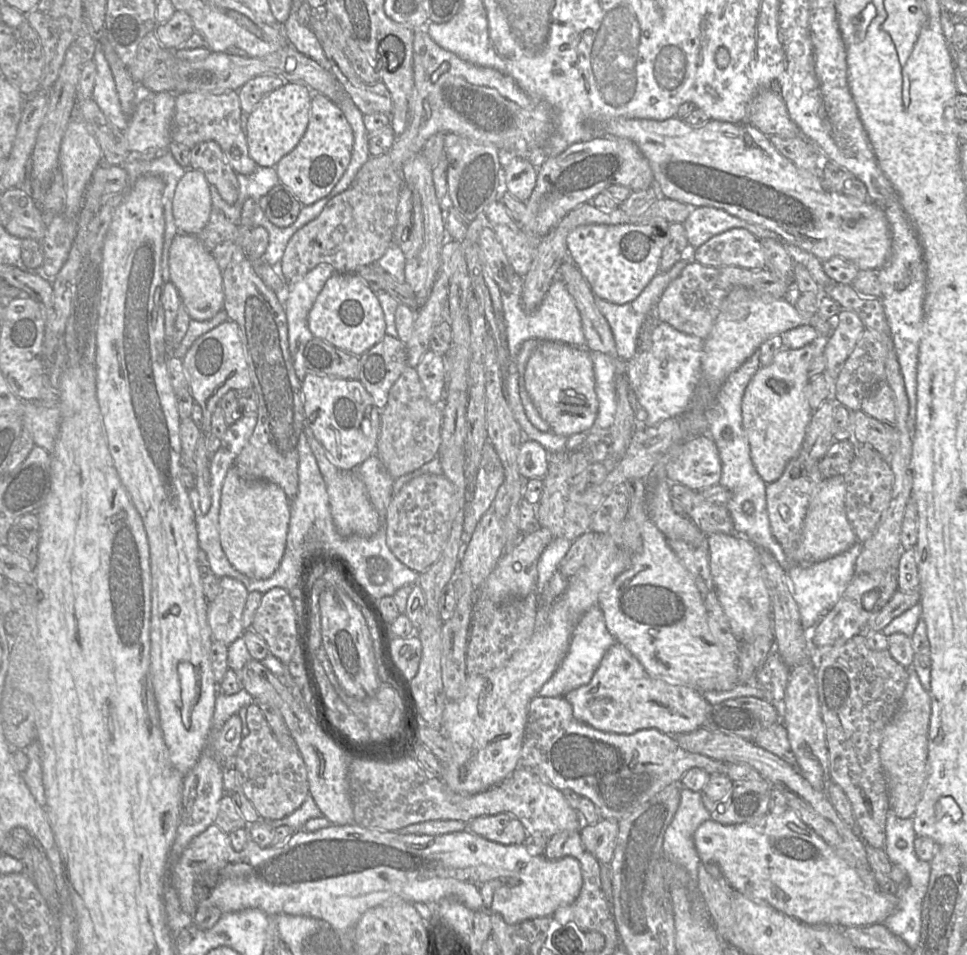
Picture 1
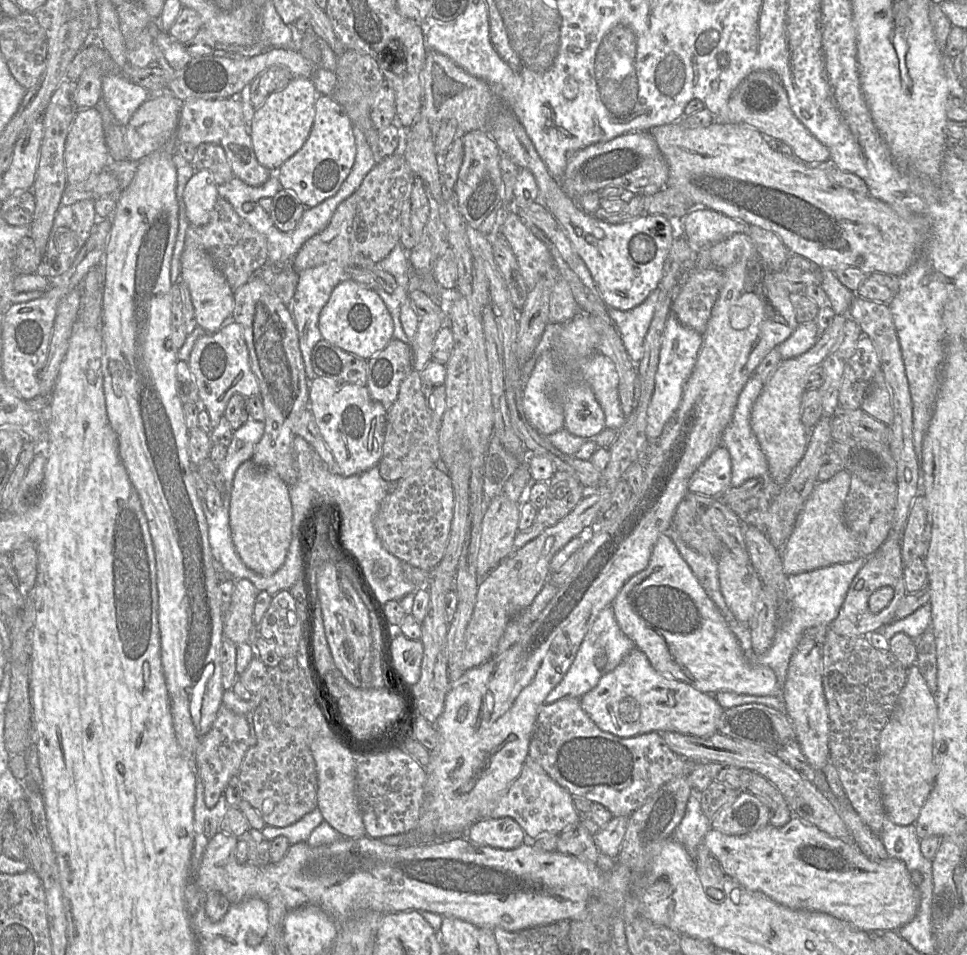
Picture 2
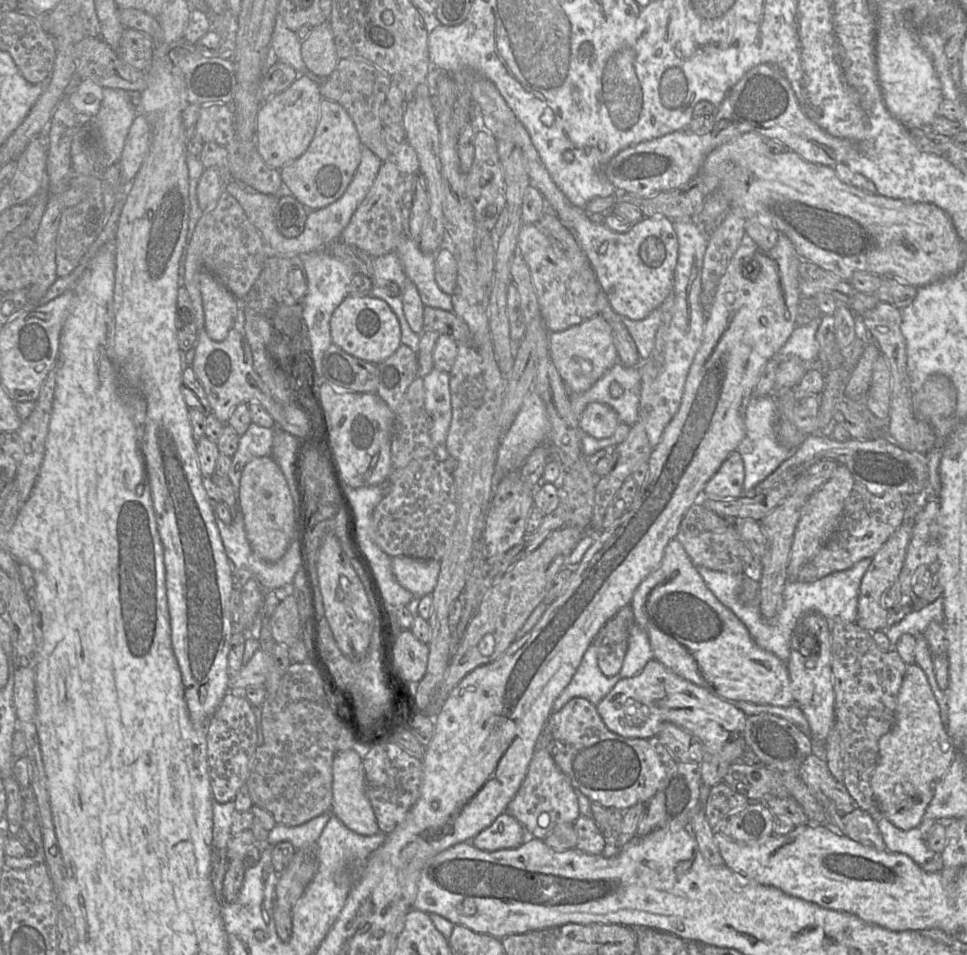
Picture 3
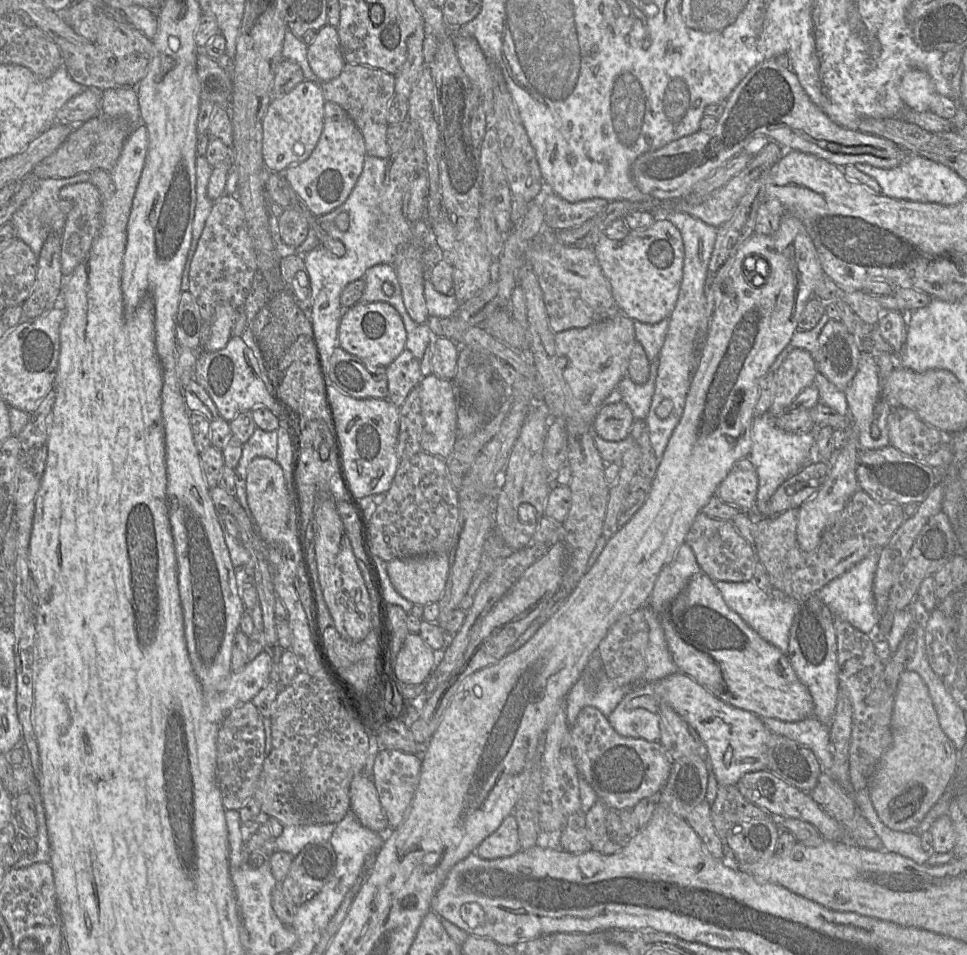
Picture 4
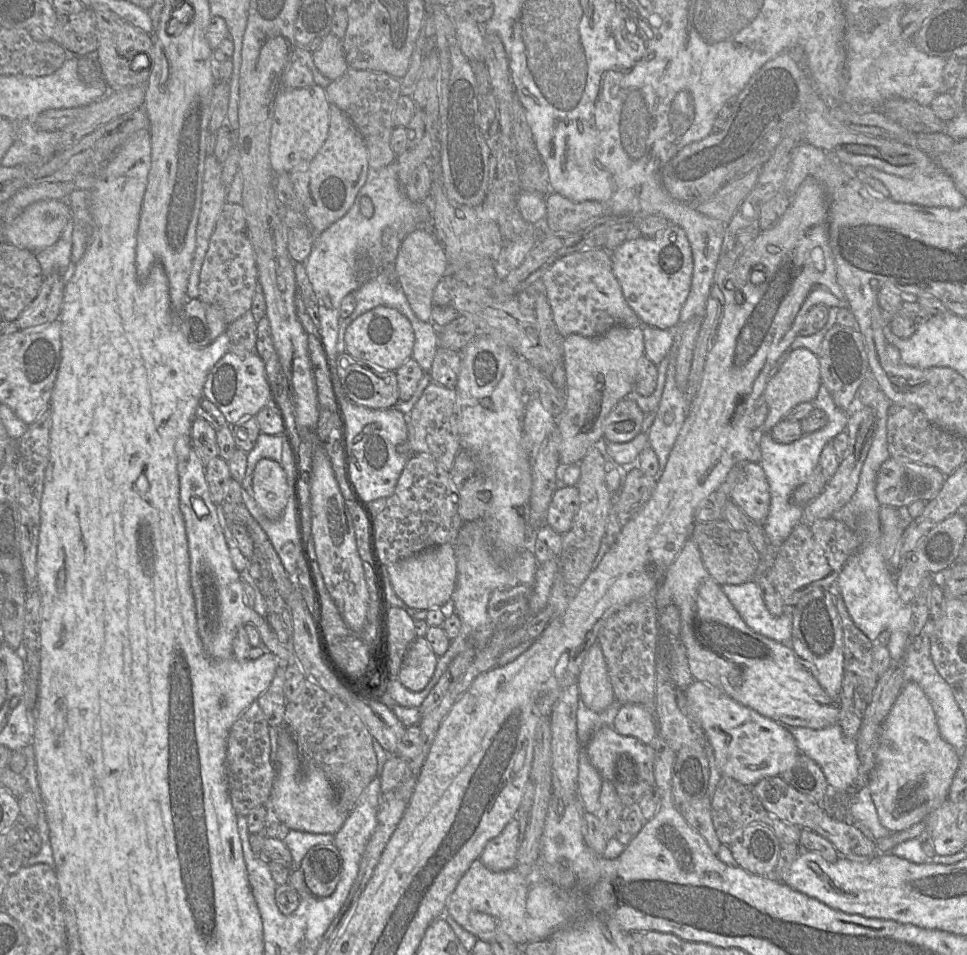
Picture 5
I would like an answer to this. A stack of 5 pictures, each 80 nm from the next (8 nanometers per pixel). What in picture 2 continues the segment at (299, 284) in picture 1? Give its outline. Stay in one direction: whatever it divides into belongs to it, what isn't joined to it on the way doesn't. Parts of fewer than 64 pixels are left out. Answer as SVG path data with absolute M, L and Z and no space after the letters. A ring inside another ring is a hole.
M338 263L322 264L299 273L299 281L295 293L287 305L291 313L299 338L299 348L303 360L310 360L313 347L322 340L318 327L319 315L328 302L333 289L342 281L350 279L350 271Z

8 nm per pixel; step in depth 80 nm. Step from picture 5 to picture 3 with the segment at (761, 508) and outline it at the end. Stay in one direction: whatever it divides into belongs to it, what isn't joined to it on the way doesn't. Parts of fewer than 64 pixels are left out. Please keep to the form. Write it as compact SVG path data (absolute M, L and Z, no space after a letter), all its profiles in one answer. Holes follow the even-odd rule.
M734 451L707 482L703 496L736 498L744 493L745 469L741 455Z

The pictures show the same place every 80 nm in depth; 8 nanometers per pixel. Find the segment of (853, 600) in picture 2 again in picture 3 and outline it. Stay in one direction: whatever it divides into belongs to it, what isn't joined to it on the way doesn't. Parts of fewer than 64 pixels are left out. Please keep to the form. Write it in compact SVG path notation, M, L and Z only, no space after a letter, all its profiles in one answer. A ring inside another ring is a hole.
M904 522L901 524L872 557L871 564L861 580L858 596L858 612L855 623L863 630L869 632L886 630L890 626L900 622L916 608L913 595L912 597L906 597L905 594L903 594L900 601L891 609L885 609L880 604L882 594L898 580L902 571L907 547L912 536L912 525L913 522Z

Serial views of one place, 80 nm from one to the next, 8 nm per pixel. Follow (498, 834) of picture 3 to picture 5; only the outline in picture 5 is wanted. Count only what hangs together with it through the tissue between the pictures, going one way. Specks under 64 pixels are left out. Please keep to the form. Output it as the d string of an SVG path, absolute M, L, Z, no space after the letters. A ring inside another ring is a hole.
M511 820L496 837L487 842L479 860L491 871L502 872L517 865L519 822Z

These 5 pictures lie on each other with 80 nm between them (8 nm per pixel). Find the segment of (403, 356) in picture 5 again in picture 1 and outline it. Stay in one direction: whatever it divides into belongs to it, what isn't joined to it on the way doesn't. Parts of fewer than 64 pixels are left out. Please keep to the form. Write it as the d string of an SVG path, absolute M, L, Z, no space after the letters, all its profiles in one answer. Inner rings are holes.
M336 273L326 281L308 314L308 327L314 337L356 356L364 354L386 335L381 305L355 273Z

